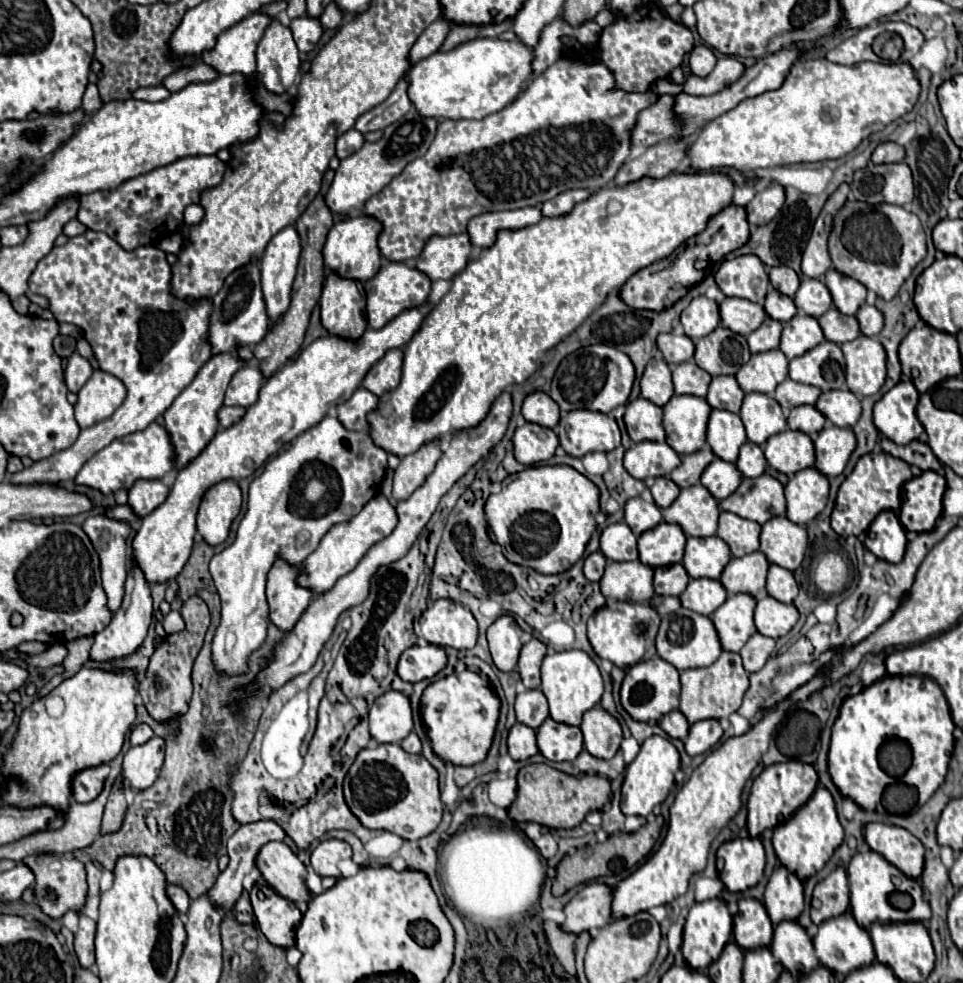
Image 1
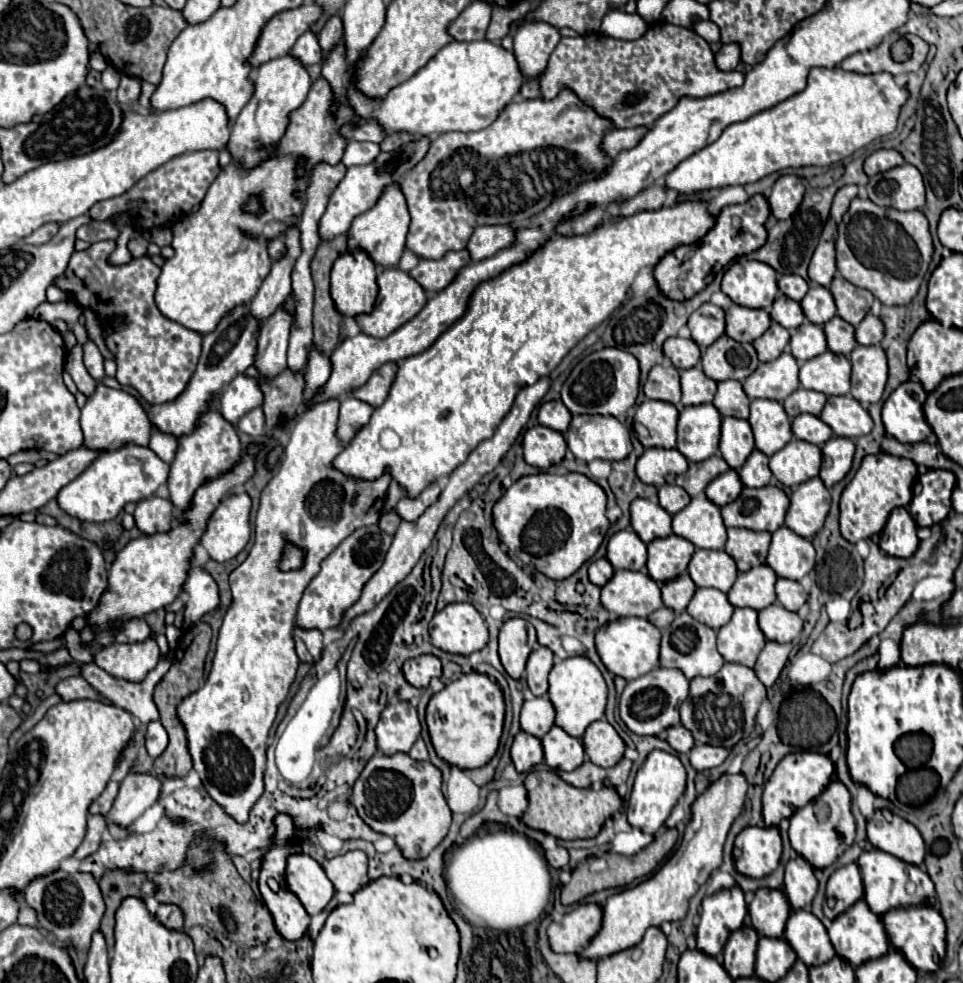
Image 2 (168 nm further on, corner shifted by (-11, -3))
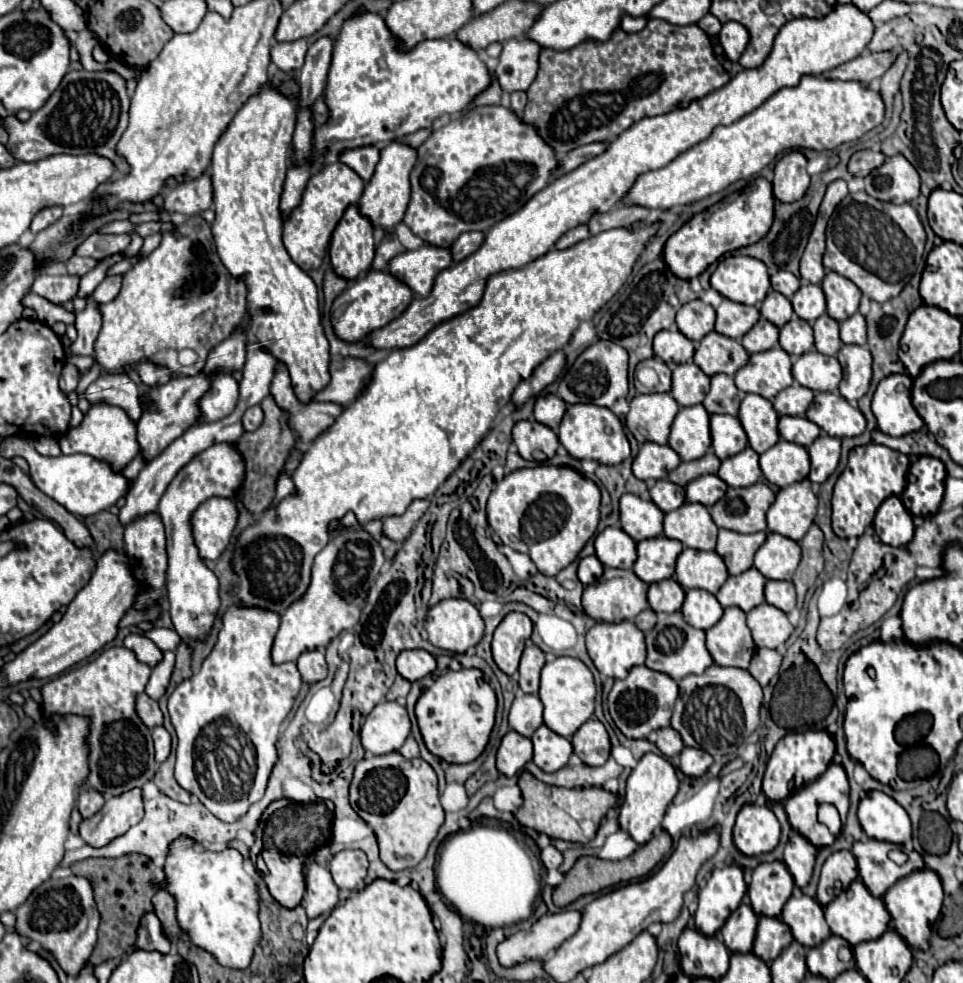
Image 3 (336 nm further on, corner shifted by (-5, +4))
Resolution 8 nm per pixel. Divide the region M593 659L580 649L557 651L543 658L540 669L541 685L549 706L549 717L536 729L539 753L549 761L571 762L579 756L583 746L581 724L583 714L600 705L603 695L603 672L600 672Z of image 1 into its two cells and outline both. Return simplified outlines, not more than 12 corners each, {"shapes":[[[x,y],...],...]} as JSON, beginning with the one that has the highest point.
{"shapes":[[[580,649],[543,658],[551,719],[577,727],[600,705],[604,681]],[[551,717],[536,729],[539,753],[571,762],[584,750],[581,728]]]}

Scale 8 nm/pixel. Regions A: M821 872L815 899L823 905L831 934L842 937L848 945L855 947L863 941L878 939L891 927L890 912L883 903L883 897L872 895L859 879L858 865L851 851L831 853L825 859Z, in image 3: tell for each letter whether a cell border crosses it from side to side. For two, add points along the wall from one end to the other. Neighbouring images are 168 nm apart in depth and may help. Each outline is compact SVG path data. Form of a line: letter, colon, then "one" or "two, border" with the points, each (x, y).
A: two, border (858, 879), (856, 878), (823, 906)

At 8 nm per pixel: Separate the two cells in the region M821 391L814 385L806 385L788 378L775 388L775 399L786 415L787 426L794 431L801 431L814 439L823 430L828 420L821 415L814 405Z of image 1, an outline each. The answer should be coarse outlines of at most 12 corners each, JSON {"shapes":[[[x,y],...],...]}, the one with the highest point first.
{"shapes":[[[788,378],[775,399],[789,416],[793,407],[815,405],[821,391]],[[812,405],[793,407],[787,426],[814,439],[828,420]]]}

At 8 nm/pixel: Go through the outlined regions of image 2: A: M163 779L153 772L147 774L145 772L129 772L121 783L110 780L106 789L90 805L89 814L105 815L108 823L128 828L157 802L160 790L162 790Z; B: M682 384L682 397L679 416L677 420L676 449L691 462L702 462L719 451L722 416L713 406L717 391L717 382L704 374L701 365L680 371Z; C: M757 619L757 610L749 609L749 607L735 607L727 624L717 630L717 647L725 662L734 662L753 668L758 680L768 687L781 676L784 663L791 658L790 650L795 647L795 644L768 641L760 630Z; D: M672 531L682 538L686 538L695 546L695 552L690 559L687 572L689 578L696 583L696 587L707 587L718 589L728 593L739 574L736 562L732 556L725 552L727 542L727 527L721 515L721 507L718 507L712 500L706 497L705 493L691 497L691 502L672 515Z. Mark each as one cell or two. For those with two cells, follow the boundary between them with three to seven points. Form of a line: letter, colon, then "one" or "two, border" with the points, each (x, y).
A: two, border (120, 783), (111, 807), (104, 814)
B: two, border (712, 403), (706, 402), (682, 407)
C: two, border (766, 639), (757, 654), (753, 667)
D: two, border (695, 549), (711, 548), (724, 550)

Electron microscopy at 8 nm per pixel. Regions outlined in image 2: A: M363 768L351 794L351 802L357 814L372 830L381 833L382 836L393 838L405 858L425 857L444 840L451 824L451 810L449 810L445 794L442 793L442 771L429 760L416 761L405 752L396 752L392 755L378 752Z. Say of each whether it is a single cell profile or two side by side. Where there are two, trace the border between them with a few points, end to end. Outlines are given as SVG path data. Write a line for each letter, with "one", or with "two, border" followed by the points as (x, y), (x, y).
A: one

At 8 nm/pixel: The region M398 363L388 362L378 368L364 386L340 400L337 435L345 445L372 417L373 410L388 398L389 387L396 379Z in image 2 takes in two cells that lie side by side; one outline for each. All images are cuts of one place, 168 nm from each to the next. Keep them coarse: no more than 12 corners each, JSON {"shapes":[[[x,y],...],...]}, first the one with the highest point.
{"shapes":[[[398,363],[378,368],[353,397],[381,406],[396,379]],[[353,395],[340,400],[337,435],[345,445],[372,417],[375,406]]]}

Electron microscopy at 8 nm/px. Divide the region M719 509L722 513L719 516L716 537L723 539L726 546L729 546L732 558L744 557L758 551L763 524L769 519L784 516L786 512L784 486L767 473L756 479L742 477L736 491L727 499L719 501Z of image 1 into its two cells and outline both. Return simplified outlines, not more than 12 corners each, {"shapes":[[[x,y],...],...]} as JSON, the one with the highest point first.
{"shapes":[[[742,477],[719,509],[763,526],[784,516],[784,486]],[[722,512],[716,537],[732,558],[758,551],[762,525]]]}

